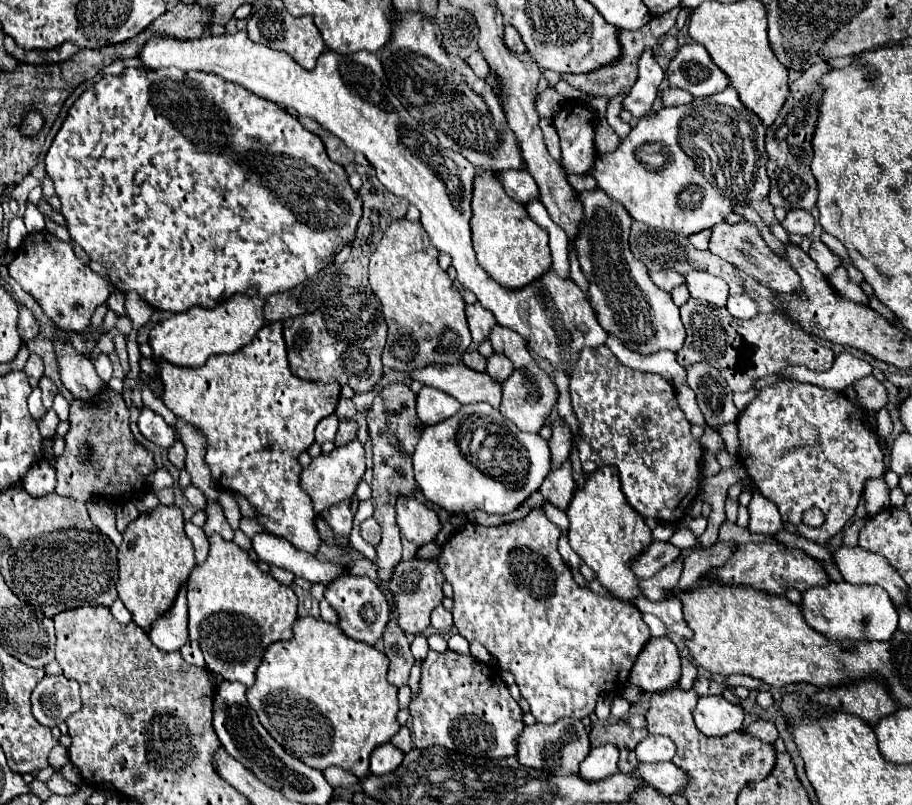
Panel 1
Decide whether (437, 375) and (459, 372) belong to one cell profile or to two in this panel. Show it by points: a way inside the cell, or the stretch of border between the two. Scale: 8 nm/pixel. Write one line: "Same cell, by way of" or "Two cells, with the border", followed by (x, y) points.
Same cell, by way of (437, 377)

